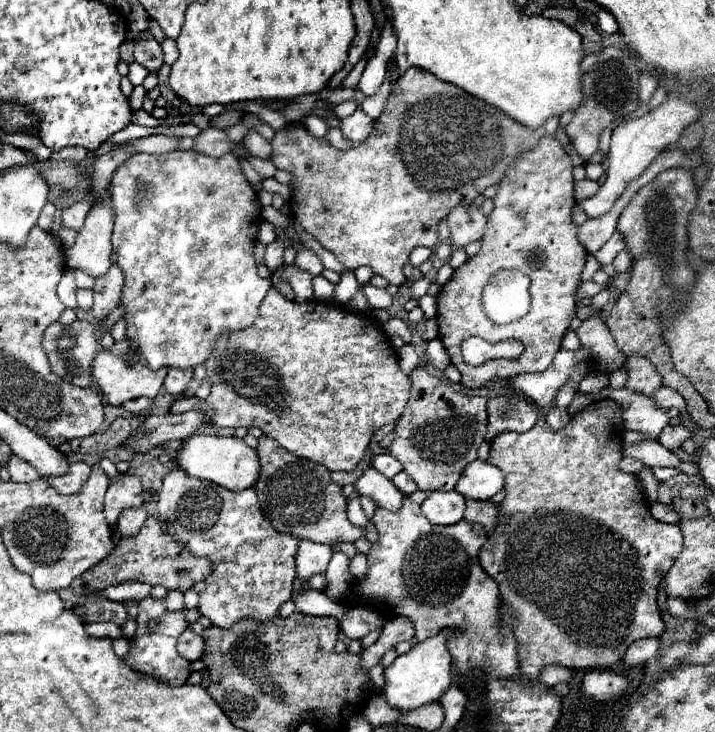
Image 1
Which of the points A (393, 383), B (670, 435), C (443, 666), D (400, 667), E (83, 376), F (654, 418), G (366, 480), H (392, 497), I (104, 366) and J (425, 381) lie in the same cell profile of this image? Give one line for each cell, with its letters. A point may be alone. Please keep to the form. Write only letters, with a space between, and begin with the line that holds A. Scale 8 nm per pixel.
A
B
C D
E
F
G H
I
J

